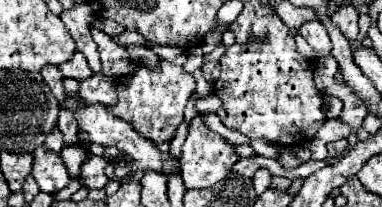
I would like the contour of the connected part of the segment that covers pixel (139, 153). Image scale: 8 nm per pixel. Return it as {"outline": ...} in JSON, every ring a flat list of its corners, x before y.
{"outline":[[79,104,79,108,73,112,77,124,79,124,79,130,87,132,89,134,89,140,95,142,95,144,103,144,103,146,113,146,121,152,125,152,131,160,133,160,133,166,125,167,125,169,114,169,114,174,117,179,122,179,131,172,137,172,140,170,155,170,155,172,163,172,163,174,171,174,171,172,179,172,179,162,173,160,167,152,161,154,157,150,157,146,139,136,125,120,119,120,115,114,111,114,109,108,105,108,105,104]]}

